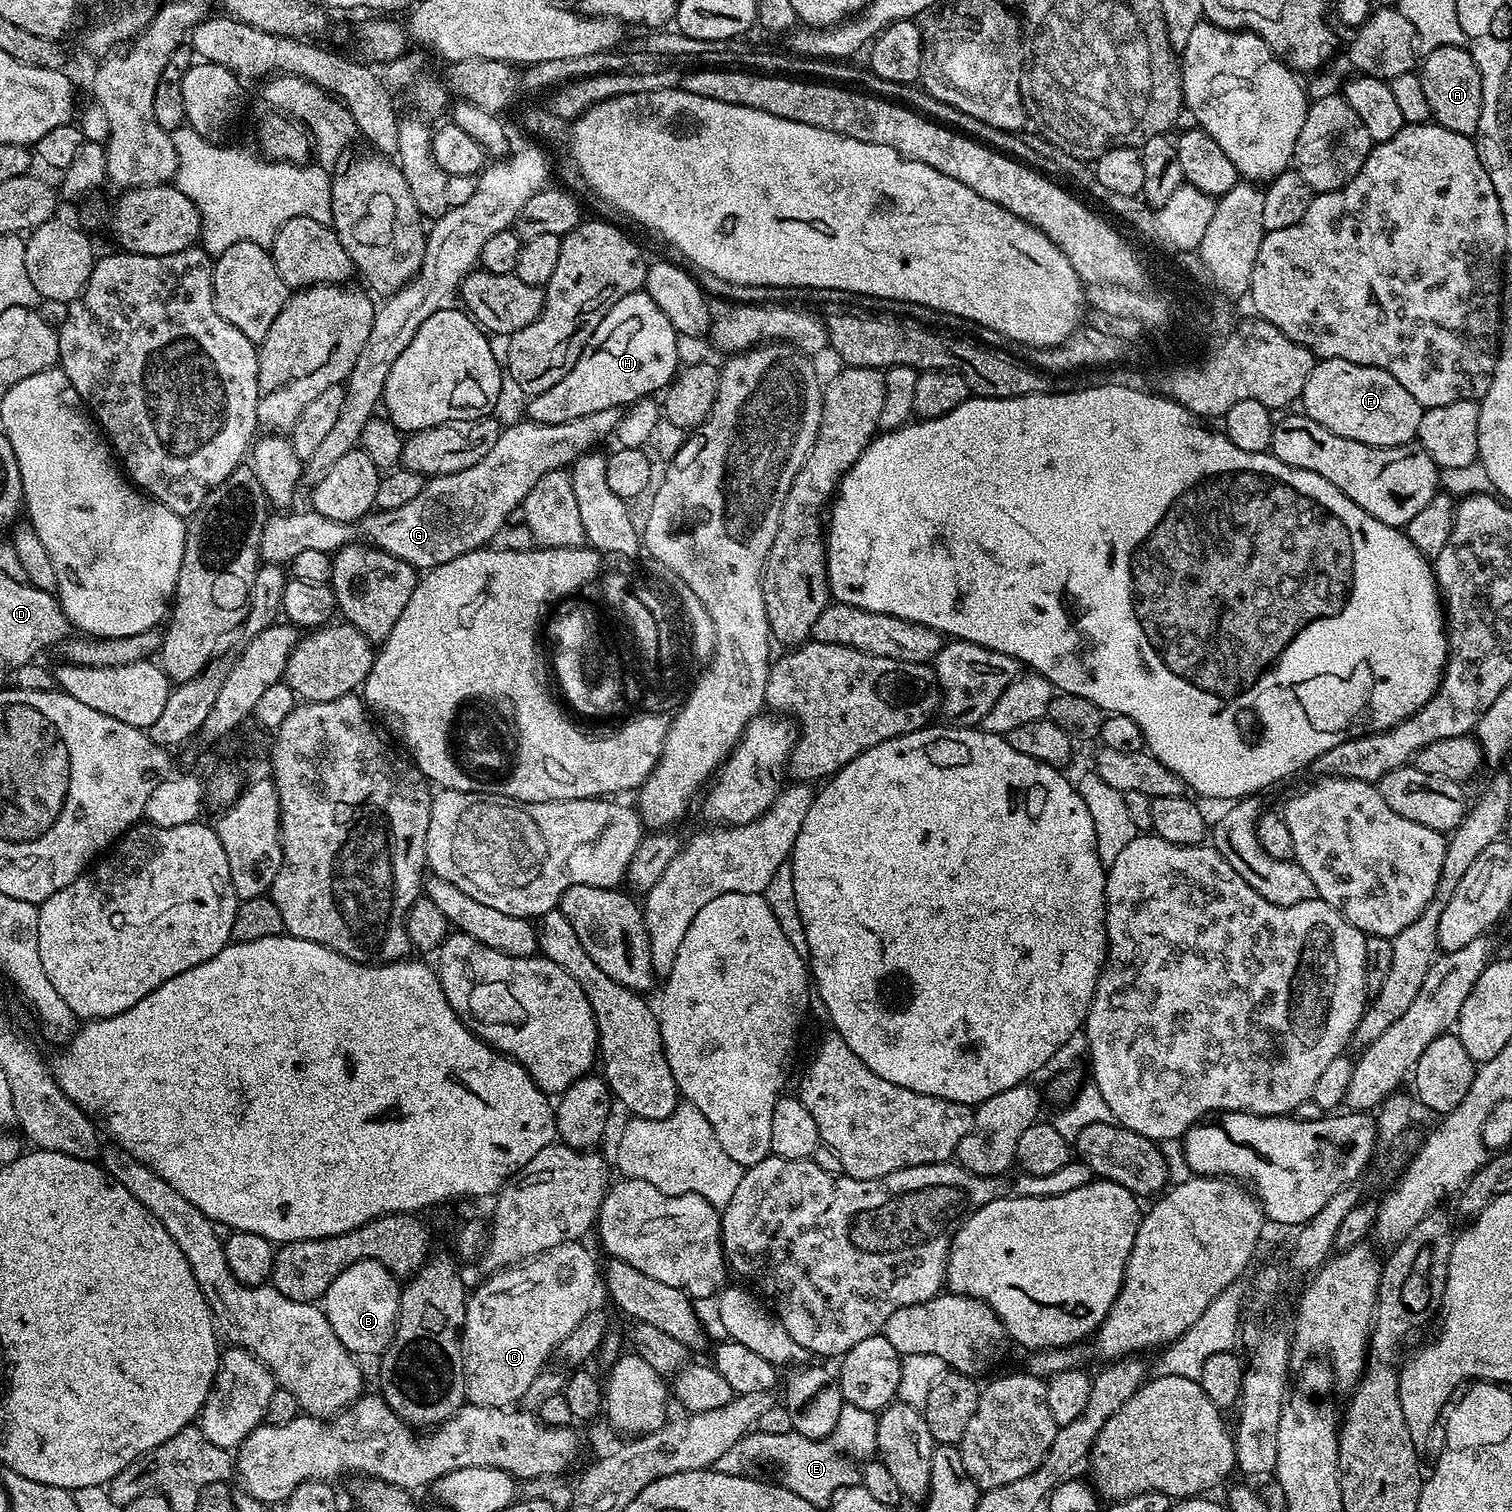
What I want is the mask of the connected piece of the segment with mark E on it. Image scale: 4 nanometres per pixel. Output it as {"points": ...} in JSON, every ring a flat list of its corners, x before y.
{"points":[[845,1404,842,1414,838,1414,838,1426,821,1440,811,1440,797,1432,786,1434,766,1434,753,1430,738,1438,722,1458,714,1465,715,1471,739,1476,745,1470,752,1470,755,1464,769,1464,780,1471,779,1483,806,1498,818,1510,823,1509,839,1488,848,1488,860,1484,862,1465,876,1451,876,1418,877,1413,858,1410,858,1406]]}

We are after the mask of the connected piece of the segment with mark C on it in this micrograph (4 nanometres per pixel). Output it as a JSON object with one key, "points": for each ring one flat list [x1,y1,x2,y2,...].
{"points":[[580,1242,571,1244,559,1244,550,1250,546,1250,542,1254,532,1257,531,1260,525,1260,524,1263,515,1265,510,1268,503,1268,501,1272,493,1272,487,1277,485,1284,480,1284,476,1288,476,1293,467,1297,468,1309,464,1315,464,1330,462,1333,462,1343,464,1345,464,1391,467,1399,471,1403,478,1406,494,1406,495,1408,507,1408,515,1405,524,1397,526,1390,530,1386,530,1382,534,1382,534,1378,540,1372,545,1371,548,1355,555,1353,560,1347,562,1338,566,1338,566,1334,570,1334,570,1330,574,1330,574,1326,578,1326,588,1309,593,1307,594,1300,592,1295,598,1290,598,1264,596,1268,596,1260,590,1253,584,1249,585,1245]]}

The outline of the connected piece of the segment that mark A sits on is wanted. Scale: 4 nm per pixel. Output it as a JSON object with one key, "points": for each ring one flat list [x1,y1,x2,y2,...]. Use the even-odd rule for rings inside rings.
{"points":[[1442,46,1431,49,1418,68,1422,91,1430,106,1432,120,1454,134,1475,137,1482,118,1482,78,1480,67,1467,47],[1424,64,1424,65,1423,65]]}

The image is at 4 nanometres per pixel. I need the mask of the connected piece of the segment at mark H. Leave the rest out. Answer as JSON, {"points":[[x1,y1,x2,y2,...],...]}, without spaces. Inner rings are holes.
{"points":[[643,290,626,294,626,298,619,300,606,314,606,318,598,322,578,362,574,362,574,366,562,378,562,382,550,386,550,390,527,401,527,419,534,420,537,424,561,424,579,416,594,414,594,410,623,409,638,400,663,393,678,371,676,359,680,356,680,348,676,345,676,340,678,341,678,334,674,326,670,326,670,318,666,318,666,314,658,310,658,302,654,302,654,298,650,298]]}

